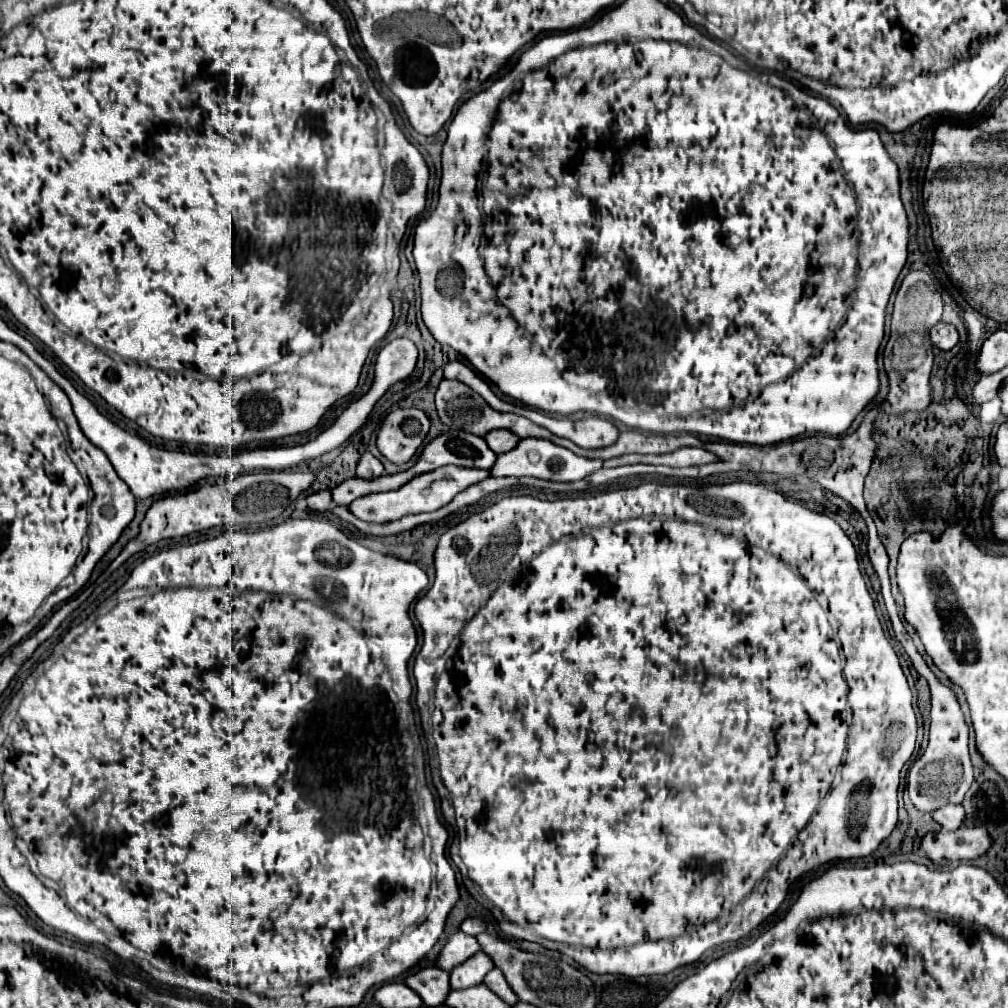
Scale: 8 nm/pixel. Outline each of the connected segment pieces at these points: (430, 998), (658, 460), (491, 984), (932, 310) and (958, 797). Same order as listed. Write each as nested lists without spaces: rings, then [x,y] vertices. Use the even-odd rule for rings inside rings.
[[[435,966],[421,968],[415,974],[409,974],[403,980],[413,992],[417,992],[425,1006],[439,1006],[443,1004],[443,998],[449,994],[449,972],[439,970]]]
[[[681,448],[667,454],[625,454],[617,458],[609,458],[603,462],[603,468],[615,468],[623,464],[665,464],[665,466],[703,466],[709,462],[717,462],[717,456],[703,448]]]
[[[493,968],[493,970],[485,976],[483,984],[485,984],[489,990],[495,990],[495,994],[497,994],[503,1002],[507,1002],[509,1006],[513,1006],[513,1004],[517,1002],[517,996],[515,996],[513,990],[507,986],[507,982],[505,982],[505,978],[503,978],[503,974],[501,974],[499,968]]]
[[[911,272],[901,282],[895,296],[893,316],[891,316],[891,336],[883,350],[883,364],[889,378],[889,394],[881,404],[883,410],[903,412],[903,410],[923,410],[929,404],[931,394],[931,368],[933,368],[933,346],[927,340],[929,328],[941,320],[943,300],[937,290],[935,280],[927,272]]]
[[[931,714],[929,744],[923,754],[917,754],[909,774],[909,798],[921,812],[931,812],[947,802],[959,804],[973,780],[973,766],[969,758],[969,726],[963,714]]]

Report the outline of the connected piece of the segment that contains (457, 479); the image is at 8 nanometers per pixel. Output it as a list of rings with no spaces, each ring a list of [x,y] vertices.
[[[441,466],[439,470],[433,470],[433,472],[419,474],[419,476],[411,478],[407,484],[403,484],[397,490],[375,492],[375,494],[367,494],[363,498],[357,498],[355,502],[349,504],[349,510],[359,520],[367,520],[367,522],[387,522],[387,520],[401,518],[403,514],[431,512],[431,510],[437,510],[437,508],[445,506],[447,502],[451,502],[451,498],[459,490],[475,484],[475,482],[481,482],[487,476],[489,476],[489,470],[475,470],[475,468],[461,468],[461,466]]]

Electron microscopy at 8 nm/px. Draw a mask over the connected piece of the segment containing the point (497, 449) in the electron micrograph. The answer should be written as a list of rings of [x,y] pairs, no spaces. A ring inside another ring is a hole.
[[[491,430],[489,434],[485,434],[485,442],[495,454],[503,454],[515,448],[515,442],[519,442],[519,438],[509,430]]]

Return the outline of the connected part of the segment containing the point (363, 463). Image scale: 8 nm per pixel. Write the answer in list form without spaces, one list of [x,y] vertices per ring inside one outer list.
[[[365,452],[361,456],[361,460],[357,462],[357,476],[359,478],[377,478],[383,474],[383,464],[371,454],[371,452]]]

